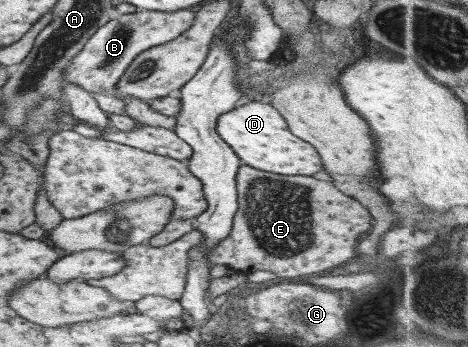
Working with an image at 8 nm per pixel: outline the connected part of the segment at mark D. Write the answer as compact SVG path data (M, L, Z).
M248 102L218 115L215 131L235 152L242 164L286 176L312 176L322 168L318 154L304 140L292 136L280 113L270 103Z

